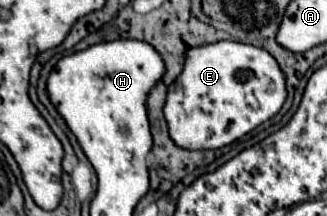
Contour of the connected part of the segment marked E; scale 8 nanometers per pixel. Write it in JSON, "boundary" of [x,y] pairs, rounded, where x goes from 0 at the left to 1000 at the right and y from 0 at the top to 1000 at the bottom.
{"boundary":[[[667,190],[575,227],[550,375],[538,366],[514,412],[502,532],[544,681],[667,690],[838,542],[875,440],[872,352],[820,236],[752,199]]]}

